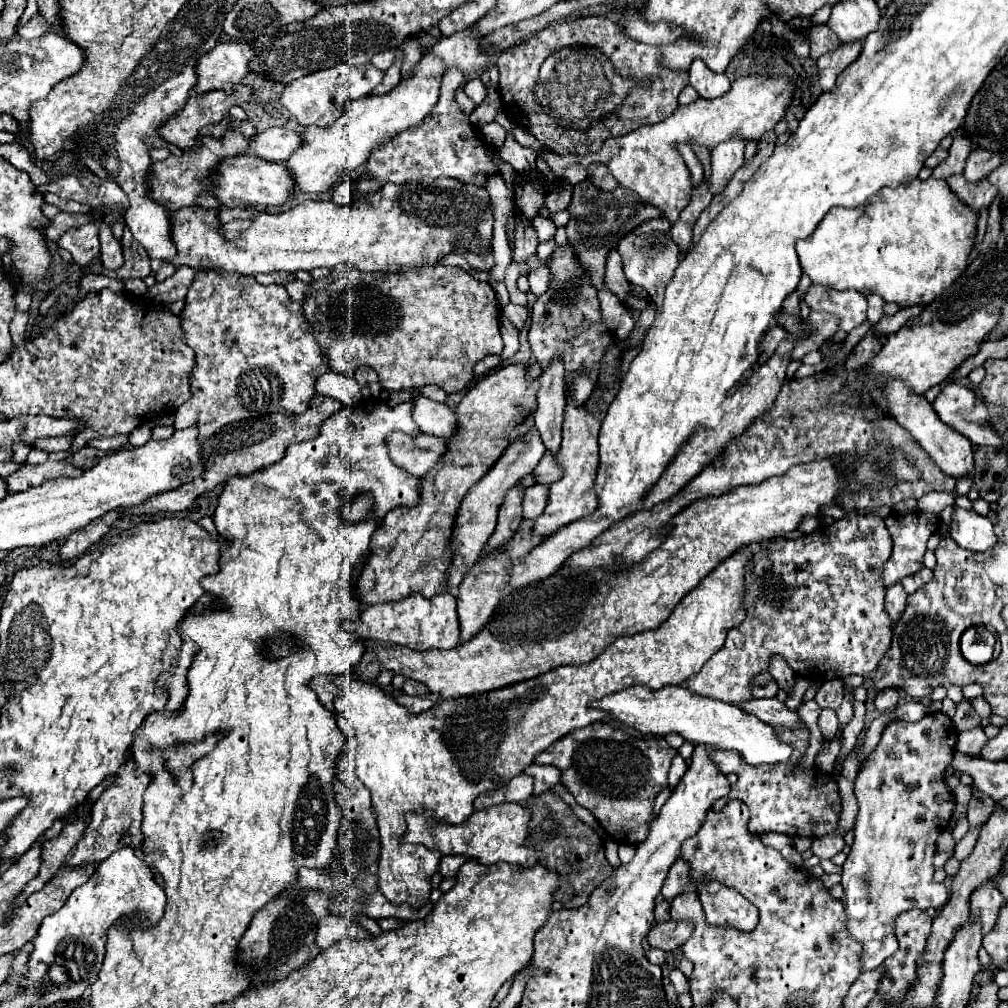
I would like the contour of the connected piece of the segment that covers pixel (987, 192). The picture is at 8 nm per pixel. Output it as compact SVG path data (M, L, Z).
M959 174L959 176L949 176L947 184L965 204L969 204L975 210L981 206L989 206L997 196L997 188L987 178L979 182L967 182L965 176Z

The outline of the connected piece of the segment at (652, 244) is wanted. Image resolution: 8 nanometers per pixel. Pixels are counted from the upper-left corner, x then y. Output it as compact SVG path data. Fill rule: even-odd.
M663 218L661 220L653 220L653 222L647 222L643 226L635 228L617 246L617 252L623 258L623 270L625 270L627 280L633 286L641 286L643 290L647 290L651 300L655 298L657 312L661 310L661 300L663 300L665 286L673 278L673 272L675 272L675 268L679 264L679 248L671 240L669 230L671 230L671 222L669 220L663 220Z

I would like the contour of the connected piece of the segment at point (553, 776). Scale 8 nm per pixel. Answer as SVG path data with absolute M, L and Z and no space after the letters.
M531 764L531 766L527 766L525 774L535 780L535 792L533 794L543 794L543 792L551 790L557 782L561 782L561 774L555 766Z

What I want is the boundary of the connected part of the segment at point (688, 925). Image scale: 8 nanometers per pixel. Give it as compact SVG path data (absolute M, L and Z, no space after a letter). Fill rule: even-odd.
M663 922L663 924L655 924L649 932L649 944L651 948L659 948L659 950L675 950L679 946L683 946L683 942L691 936L695 924L693 922Z

